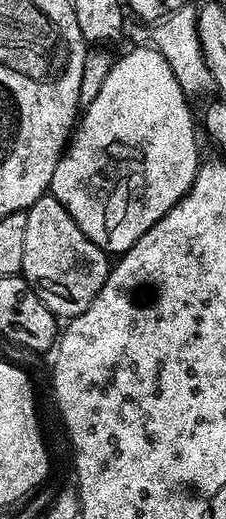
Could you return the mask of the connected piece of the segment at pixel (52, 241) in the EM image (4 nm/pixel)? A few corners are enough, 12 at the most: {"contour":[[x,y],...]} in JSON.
{"contour":[[51,193],[27,212],[22,278],[81,315],[110,270]]}

